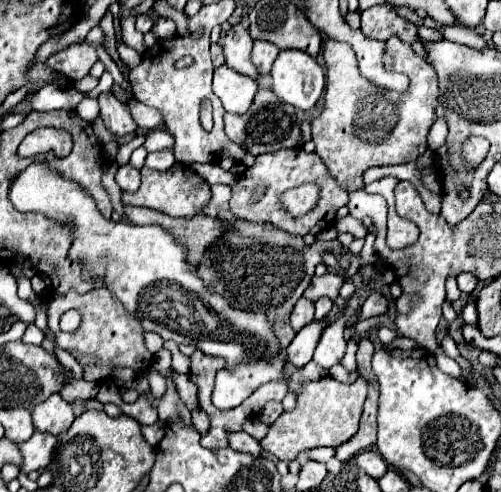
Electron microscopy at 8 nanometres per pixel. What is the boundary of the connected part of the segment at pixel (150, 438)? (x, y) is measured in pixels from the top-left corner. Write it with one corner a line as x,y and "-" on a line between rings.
154,423
154,425
150,425
150,427
142,427
142,435
144,435
144,439
146,439
152,447
156,447
156,445
160,443
160,439
164,437
164,425
162,425
162,423

